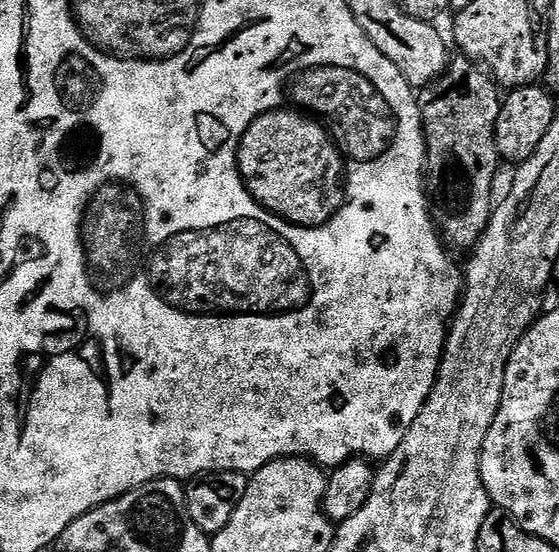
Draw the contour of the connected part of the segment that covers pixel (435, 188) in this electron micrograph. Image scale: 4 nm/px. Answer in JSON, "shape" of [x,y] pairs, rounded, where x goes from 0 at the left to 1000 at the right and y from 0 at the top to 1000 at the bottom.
{"shape":[[[818,98],[782,143],[744,168],[753,201],[753,232],[760,237],[760,310],[757,332],[764,342],[775,404],[782,408],[791,437],[805,451],[852,449],[882,391],[882,324],[889,319],[893,284],[886,264],[886,221],[893,214],[898,168],[893,154],[859,116]]]}

